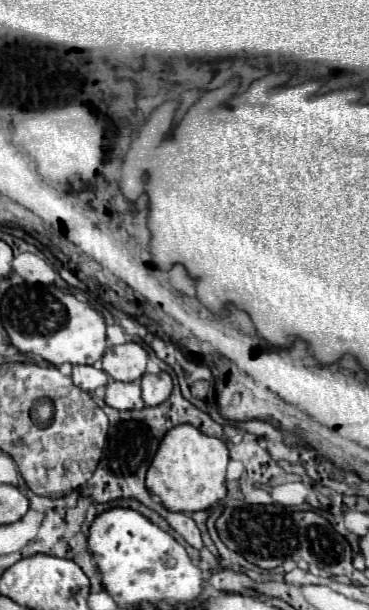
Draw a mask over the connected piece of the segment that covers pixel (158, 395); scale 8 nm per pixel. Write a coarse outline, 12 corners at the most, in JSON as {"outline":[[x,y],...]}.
{"outline":[[169,373],[141,377],[143,401],[153,407],[169,399]]}

